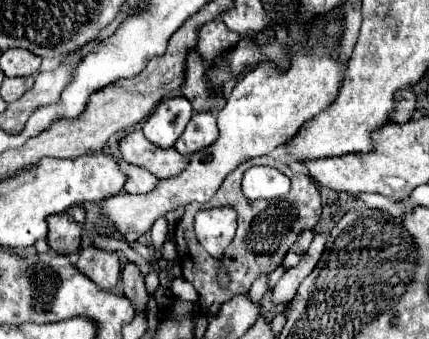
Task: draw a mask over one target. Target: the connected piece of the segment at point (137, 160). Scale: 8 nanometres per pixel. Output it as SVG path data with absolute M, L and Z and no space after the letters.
M133 130L131 134L123 136L119 140L119 150L125 162L145 168L157 178L173 178L181 170L185 170L185 164L189 162L187 156L179 154L173 146L161 148L149 142L141 130Z

